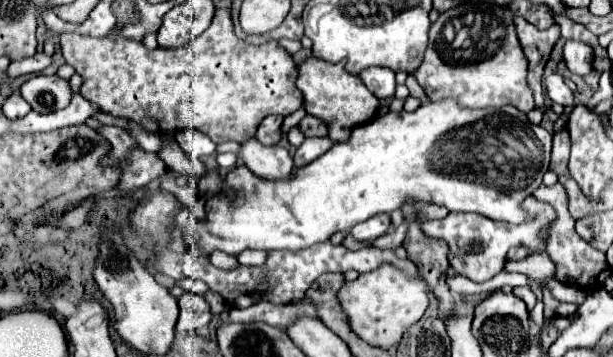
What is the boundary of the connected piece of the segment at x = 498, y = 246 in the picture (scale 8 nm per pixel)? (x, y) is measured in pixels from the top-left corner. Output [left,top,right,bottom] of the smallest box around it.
[423,197,555,283]

